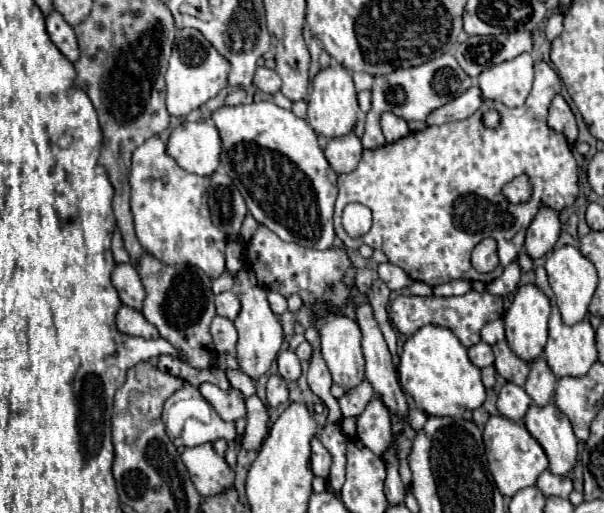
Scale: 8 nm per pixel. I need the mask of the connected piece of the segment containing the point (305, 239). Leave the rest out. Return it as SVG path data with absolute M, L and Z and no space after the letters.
M260 101L250 105L236 107L220 107L212 113L212 121L216 123L222 137L222 167L232 177L234 185L240 189L248 211L254 219L274 231L282 241L298 243L302 247L312 249L330 249L334 241L332 227L332 211L336 201L336 183L332 183L332 167L324 157L324 151L318 145L314 129L306 119L296 117L292 111L274 105L272 101Z

